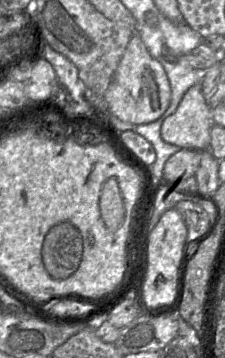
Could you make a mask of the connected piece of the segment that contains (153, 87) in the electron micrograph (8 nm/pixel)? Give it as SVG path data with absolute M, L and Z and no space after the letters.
M138 34L130 39L104 99L111 114L137 125L154 122L167 110L171 101L170 82L162 64L150 55Z

